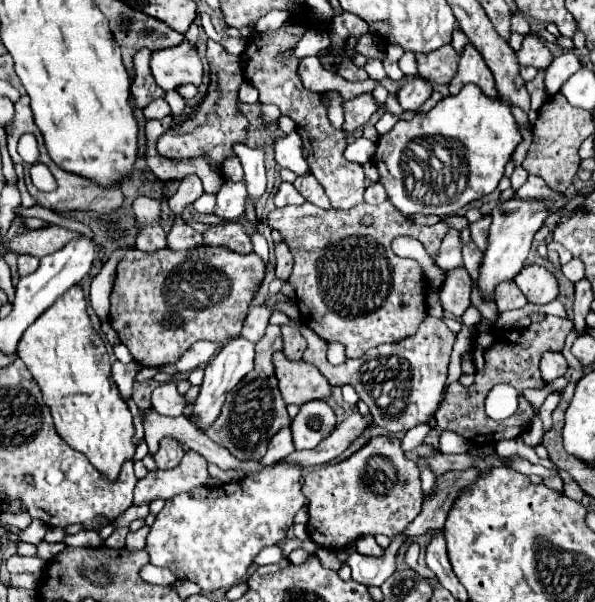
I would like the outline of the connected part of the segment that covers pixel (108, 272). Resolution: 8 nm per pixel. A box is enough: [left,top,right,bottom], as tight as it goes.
[89,250,125,320]

